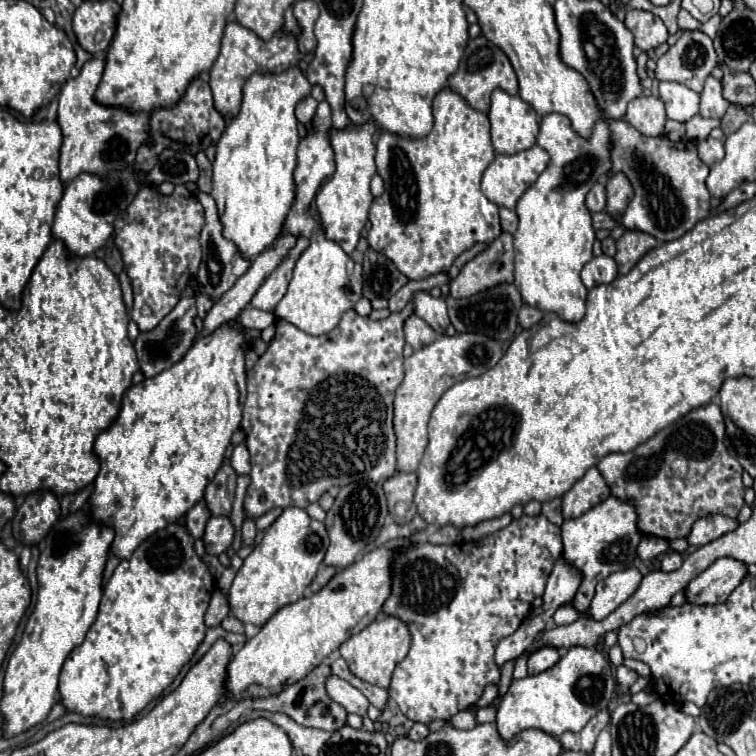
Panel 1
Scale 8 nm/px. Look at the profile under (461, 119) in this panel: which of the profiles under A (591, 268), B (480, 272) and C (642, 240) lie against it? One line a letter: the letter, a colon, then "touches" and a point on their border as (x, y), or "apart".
A: apart
B: touches (496, 237)
C: apart

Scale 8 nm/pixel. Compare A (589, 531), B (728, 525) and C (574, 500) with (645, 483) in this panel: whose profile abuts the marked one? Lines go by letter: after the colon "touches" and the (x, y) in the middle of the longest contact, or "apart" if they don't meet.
A: touches (635, 509)
B: touches (708, 515)
C: touches (604, 479)

